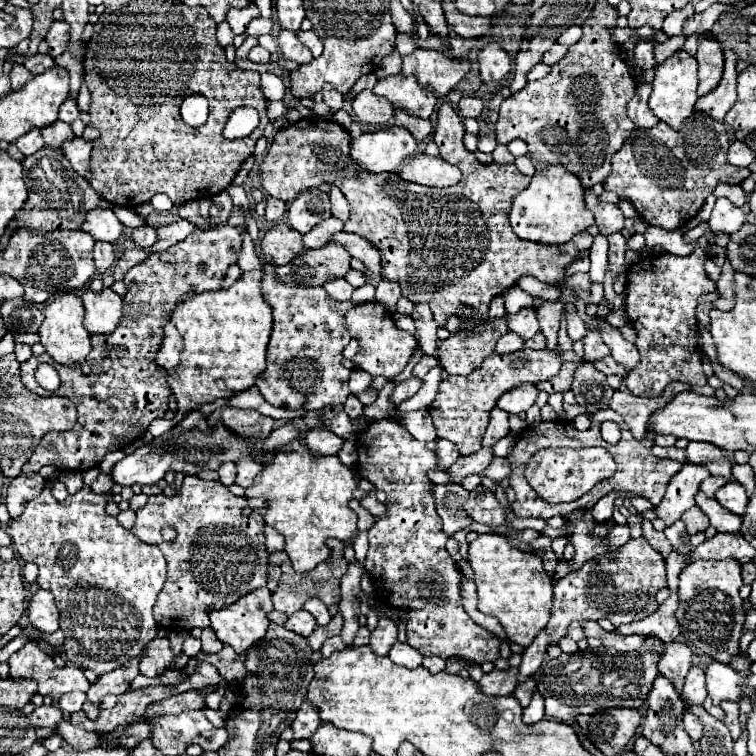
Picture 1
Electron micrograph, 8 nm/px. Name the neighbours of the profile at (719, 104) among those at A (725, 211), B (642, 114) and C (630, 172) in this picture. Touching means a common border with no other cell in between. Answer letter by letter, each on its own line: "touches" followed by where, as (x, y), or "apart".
A: apart
B: apart
C: touches (708, 116)

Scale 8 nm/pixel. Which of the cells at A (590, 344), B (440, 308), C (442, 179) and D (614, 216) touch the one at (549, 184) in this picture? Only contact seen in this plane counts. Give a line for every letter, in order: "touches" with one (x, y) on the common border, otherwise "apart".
A: apart
B: touches (529, 240)
C: apart
D: touches (586, 207)

